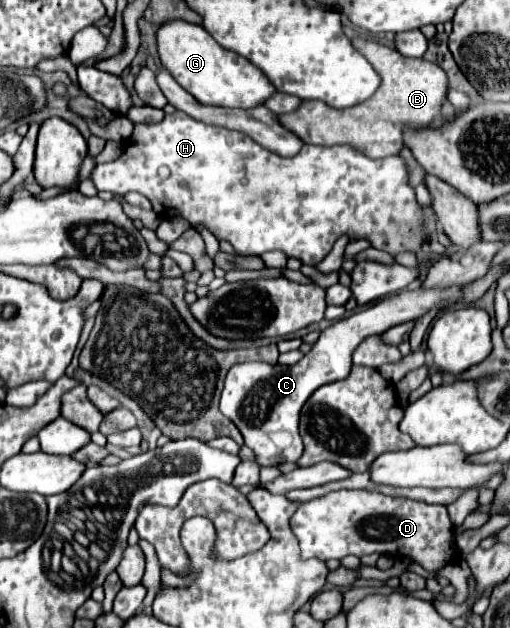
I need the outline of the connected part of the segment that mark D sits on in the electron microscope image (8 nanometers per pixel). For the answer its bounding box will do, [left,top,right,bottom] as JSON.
[290,489,458,571]

